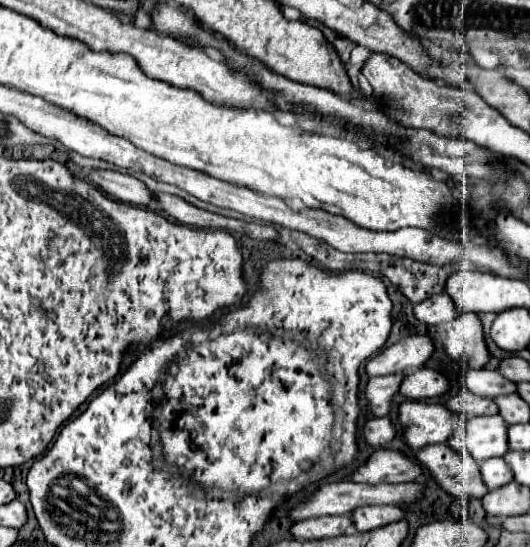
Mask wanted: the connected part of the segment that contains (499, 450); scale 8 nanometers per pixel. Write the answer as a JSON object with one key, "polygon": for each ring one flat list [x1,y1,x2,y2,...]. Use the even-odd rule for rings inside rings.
{"polygon":[[499,409,498,414,494,414,494,416,478,416,478,418,464,418,464,414,456,414,456,416,458,416,458,430,456,430,454,438,448,442,454,450,458,450,458,452,468,450,476,462,504,456,510,450,506,444,506,422,502,420]]}

